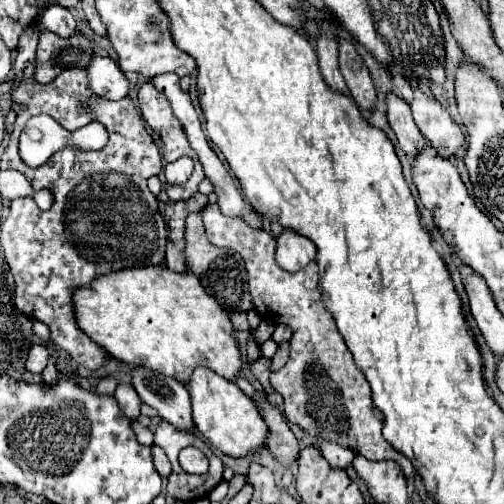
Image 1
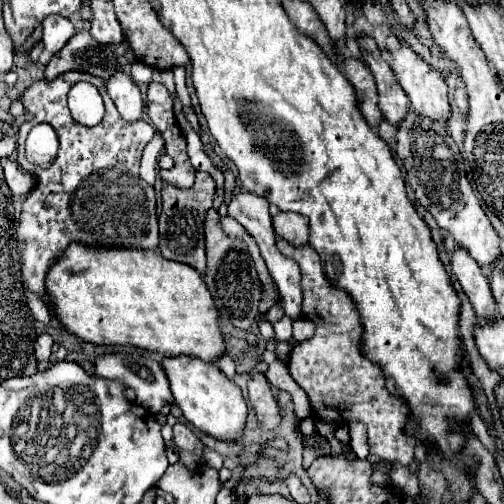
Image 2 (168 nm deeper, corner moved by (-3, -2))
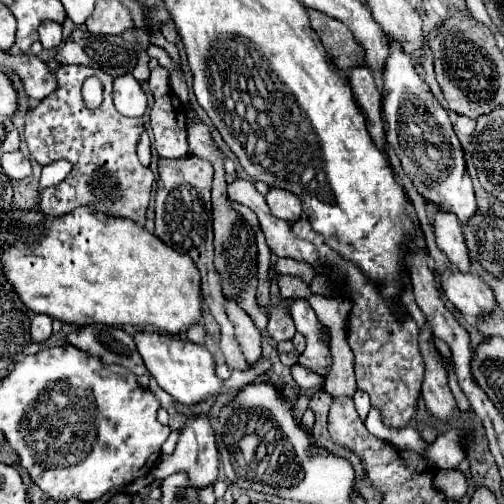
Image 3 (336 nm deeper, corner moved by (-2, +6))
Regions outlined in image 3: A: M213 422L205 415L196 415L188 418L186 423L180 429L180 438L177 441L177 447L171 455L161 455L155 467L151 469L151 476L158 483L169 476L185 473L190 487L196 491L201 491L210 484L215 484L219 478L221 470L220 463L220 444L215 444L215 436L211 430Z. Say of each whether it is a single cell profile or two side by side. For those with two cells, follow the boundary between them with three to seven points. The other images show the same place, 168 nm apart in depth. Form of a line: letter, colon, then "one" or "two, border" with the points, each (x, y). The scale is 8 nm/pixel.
A: one

